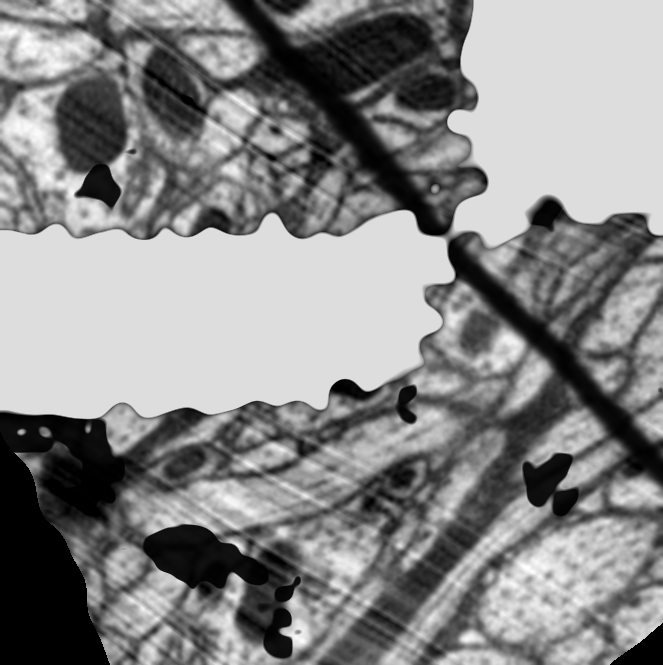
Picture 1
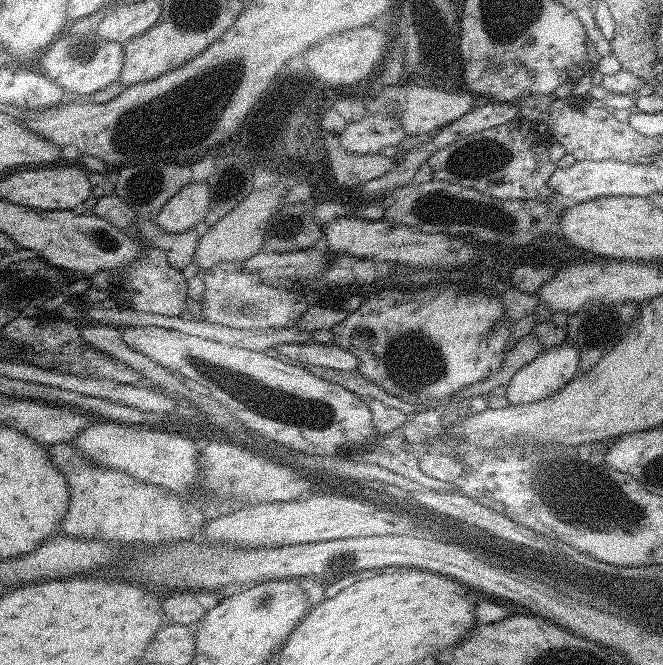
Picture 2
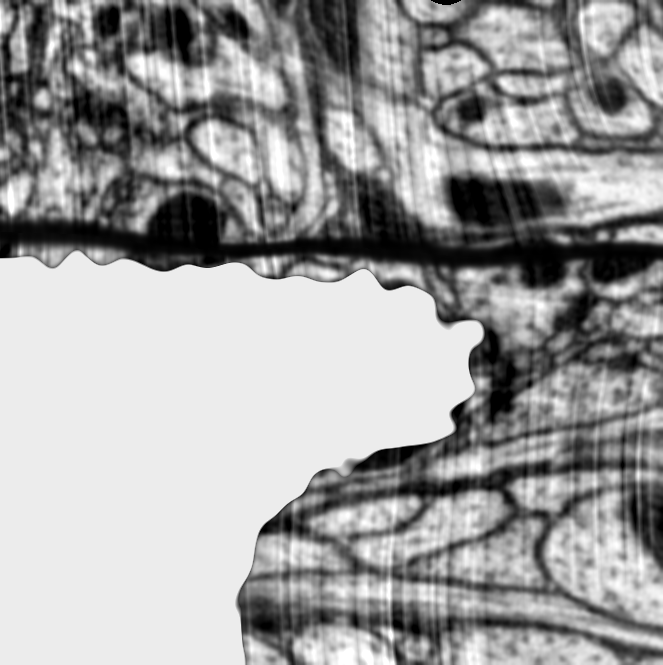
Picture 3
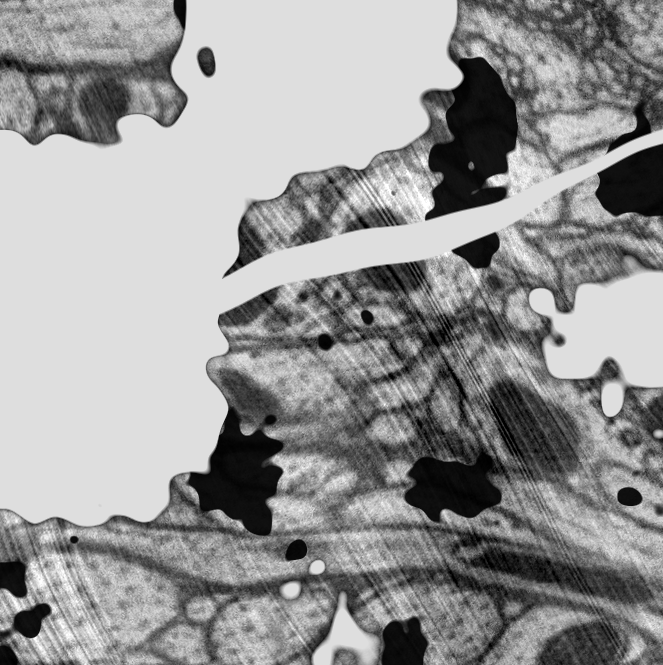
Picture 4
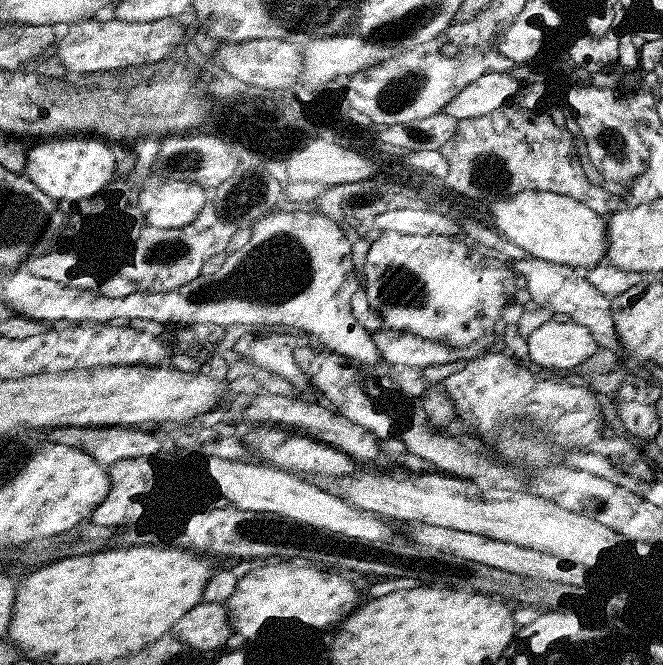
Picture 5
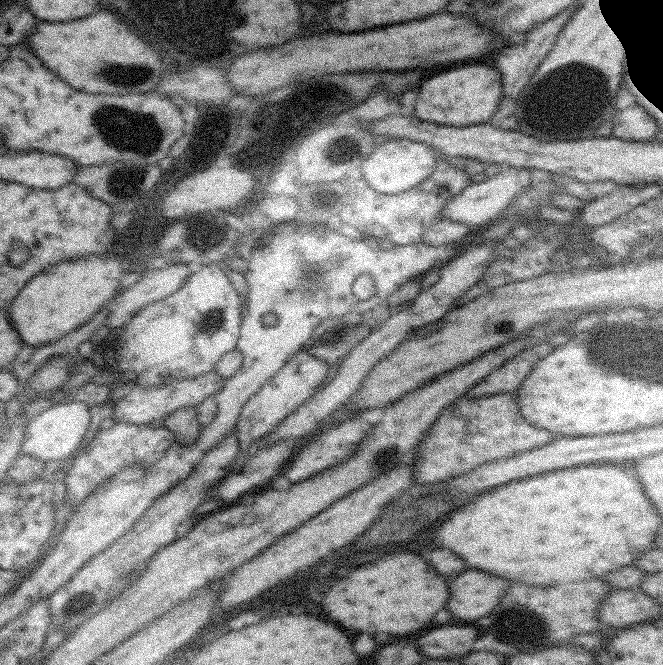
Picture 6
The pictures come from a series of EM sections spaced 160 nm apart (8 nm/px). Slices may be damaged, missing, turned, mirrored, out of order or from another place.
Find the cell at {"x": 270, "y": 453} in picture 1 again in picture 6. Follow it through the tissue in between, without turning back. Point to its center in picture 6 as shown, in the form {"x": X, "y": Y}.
{"x": 55, "y": 434}

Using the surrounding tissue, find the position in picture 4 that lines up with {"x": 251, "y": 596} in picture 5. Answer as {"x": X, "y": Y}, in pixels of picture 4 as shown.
{"x": 249, "y": 619}

